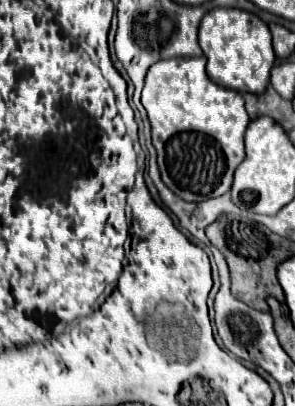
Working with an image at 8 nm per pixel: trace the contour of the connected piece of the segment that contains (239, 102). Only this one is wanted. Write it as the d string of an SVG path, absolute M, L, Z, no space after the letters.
M181 57L157 61L143 87L143 107L147 111L153 135L153 147L157 149L157 165L163 183L185 201L205 201L209 197L219 197L231 189L233 173L237 165L245 159L243 135L249 125L249 117L243 107L243 95L225 87L219 87L207 77L205 57Z

